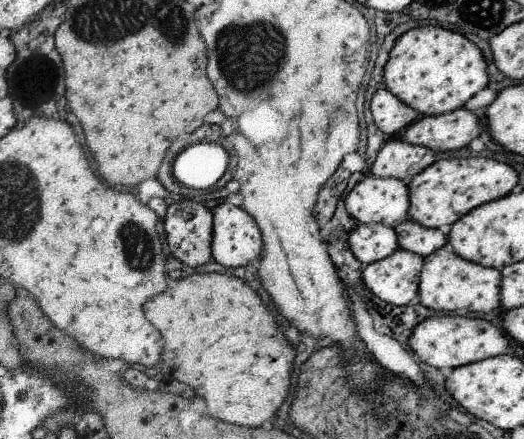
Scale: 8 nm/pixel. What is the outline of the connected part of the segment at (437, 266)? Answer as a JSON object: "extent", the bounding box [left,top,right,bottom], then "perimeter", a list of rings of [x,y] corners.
{"extent":[418,243,502,314],"perimeter":[[[447,243],[425,259],[421,272],[418,299],[422,306],[438,312],[478,312],[488,314],[501,306],[502,274],[494,268],[469,262],[454,253]]]}

